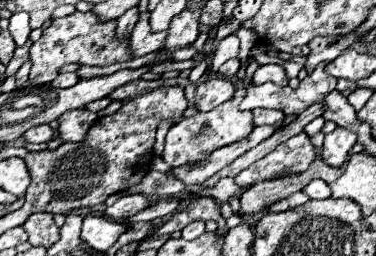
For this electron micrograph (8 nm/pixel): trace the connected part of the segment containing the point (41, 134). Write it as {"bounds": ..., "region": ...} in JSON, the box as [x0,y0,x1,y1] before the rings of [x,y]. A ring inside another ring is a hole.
{"bounds":[25,125,55,143],"region":[[[37,125],[37,127],[33,127],[33,129],[29,129],[25,133],[25,139],[29,143],[49,143],[53,139],[53,135],[55,133],[53,133],[53,129],[49,125]]]}

